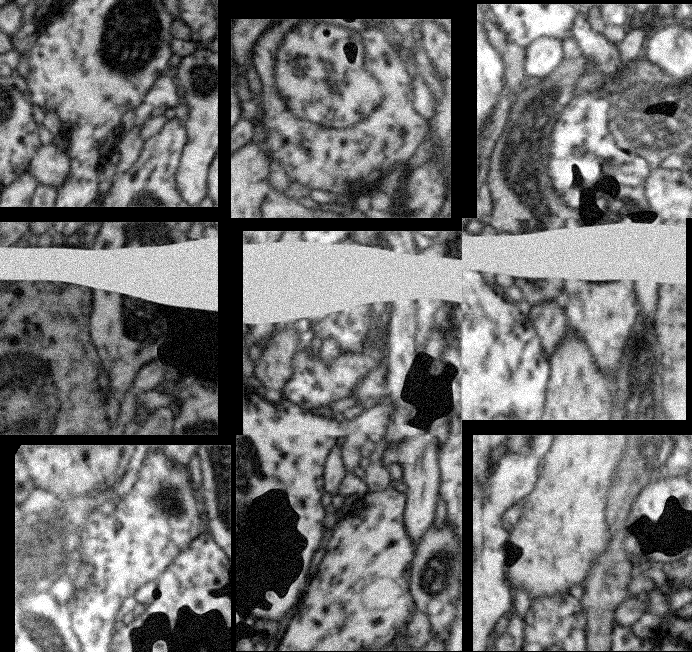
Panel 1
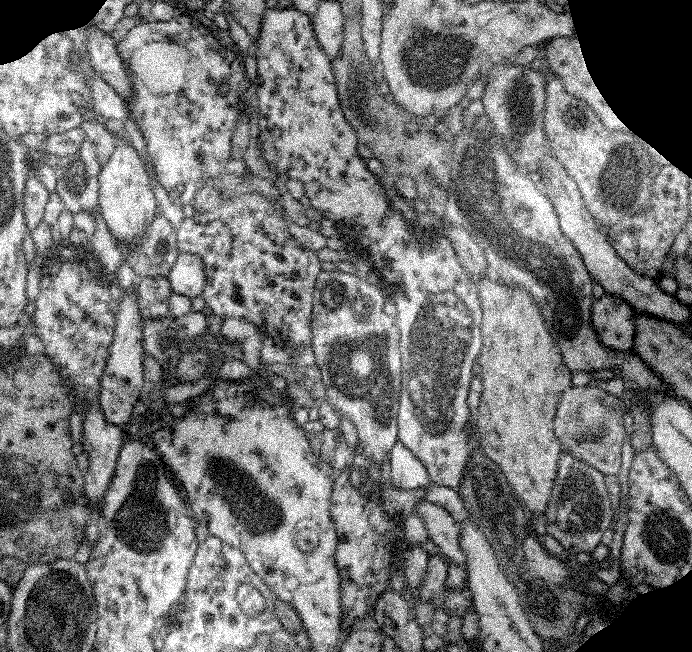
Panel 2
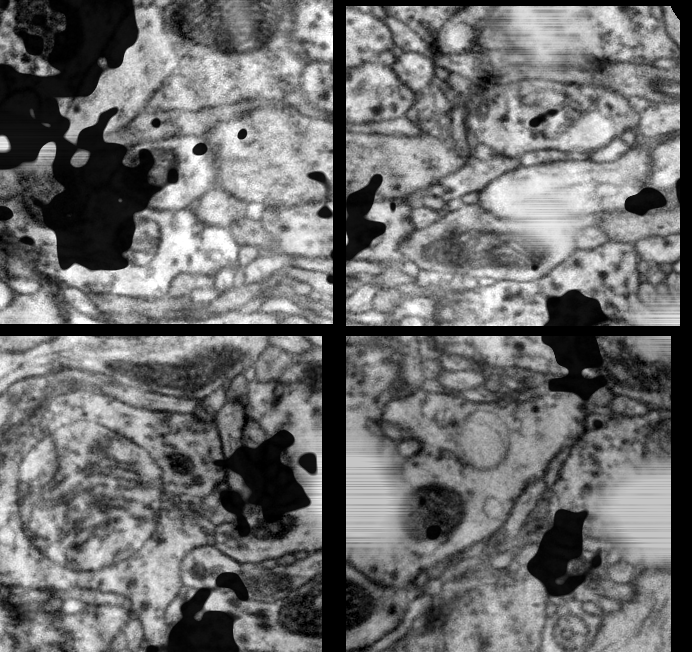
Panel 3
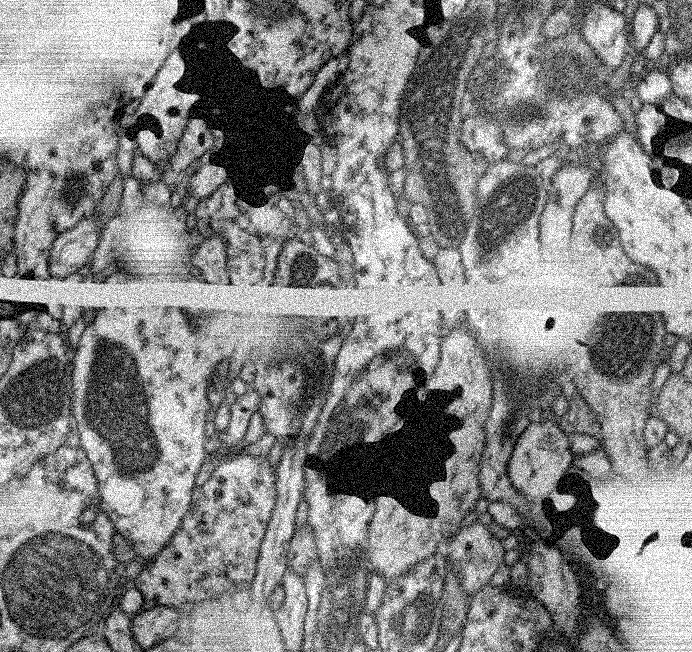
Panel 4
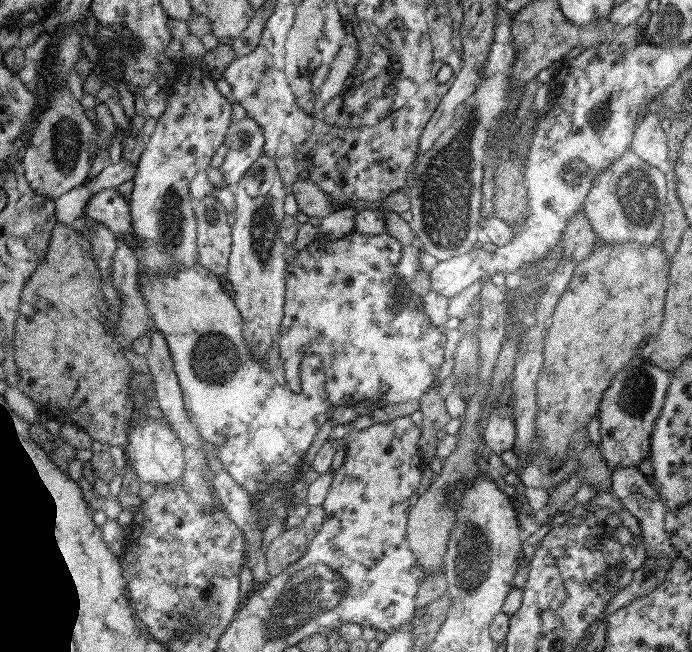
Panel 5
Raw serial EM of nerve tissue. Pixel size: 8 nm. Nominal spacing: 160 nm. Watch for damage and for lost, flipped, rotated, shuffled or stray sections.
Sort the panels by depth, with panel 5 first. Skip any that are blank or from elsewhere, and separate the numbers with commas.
5, 3, 1, 4, 2

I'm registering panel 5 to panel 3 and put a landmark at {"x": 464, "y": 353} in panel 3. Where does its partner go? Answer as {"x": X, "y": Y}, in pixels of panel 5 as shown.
{"x": 359, "y": 451}

